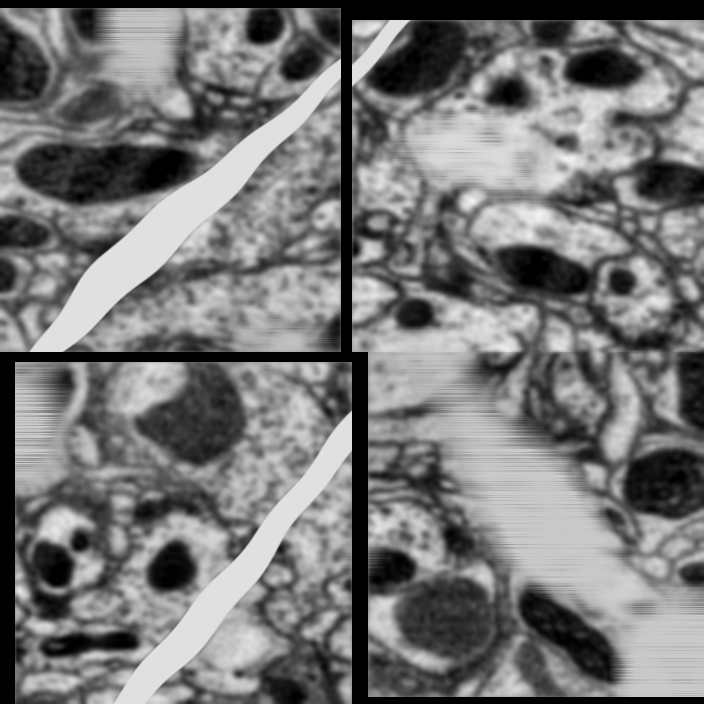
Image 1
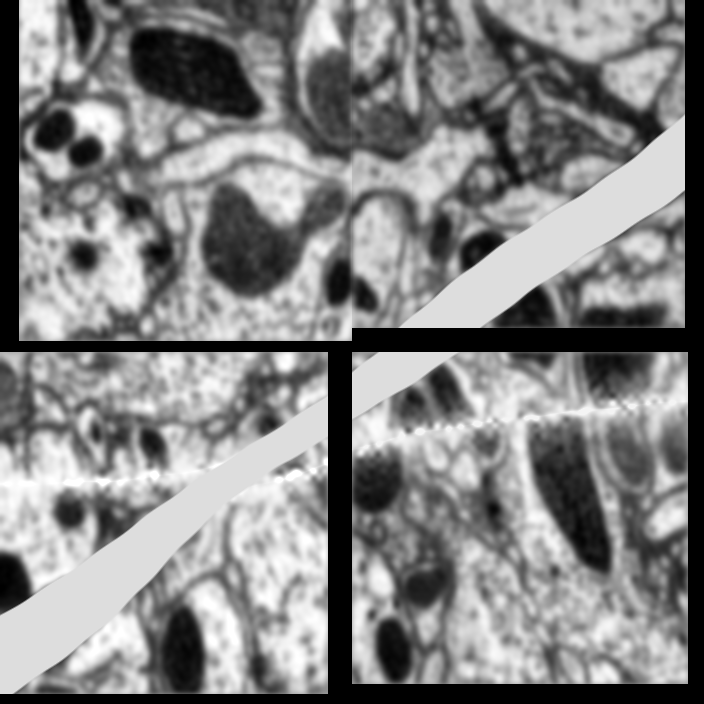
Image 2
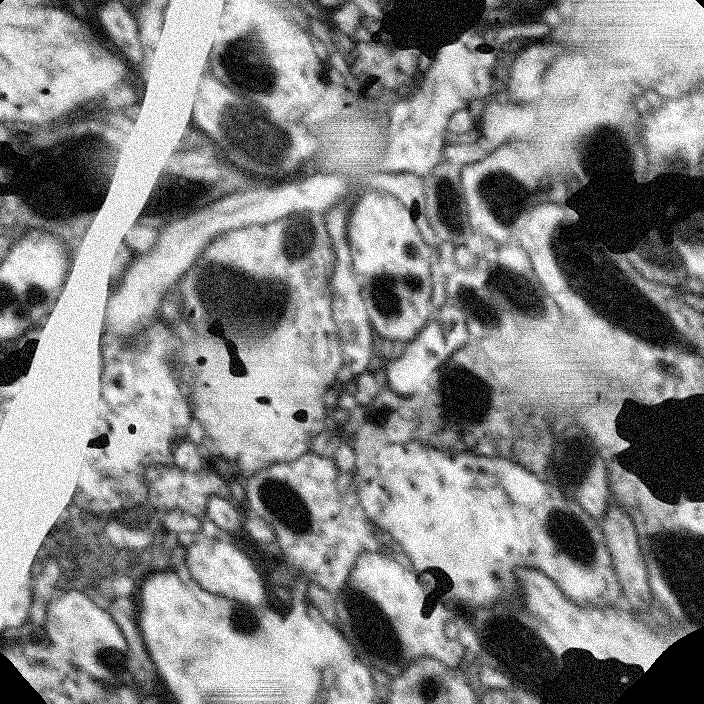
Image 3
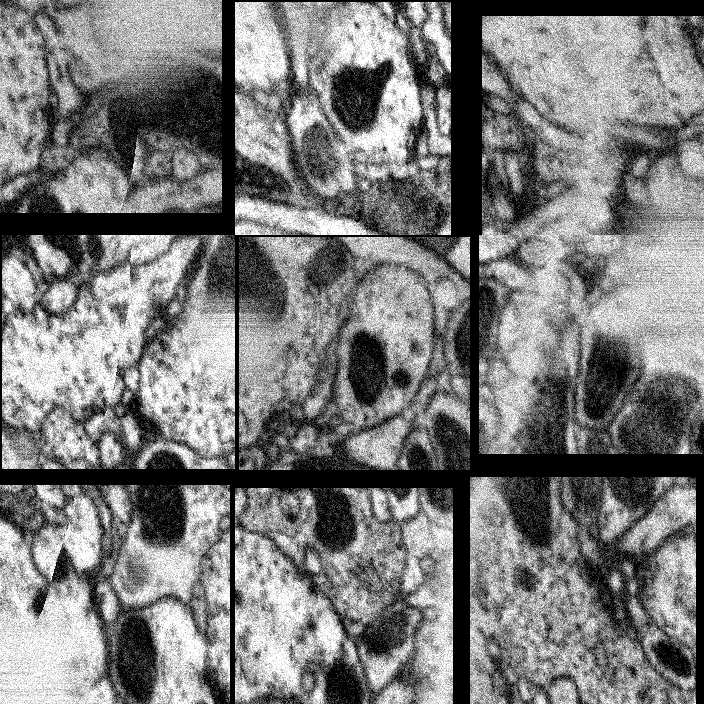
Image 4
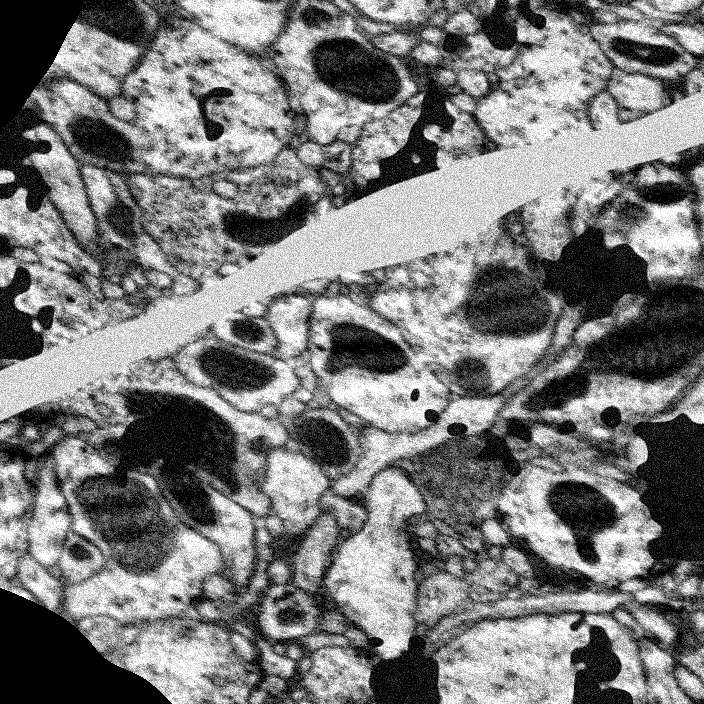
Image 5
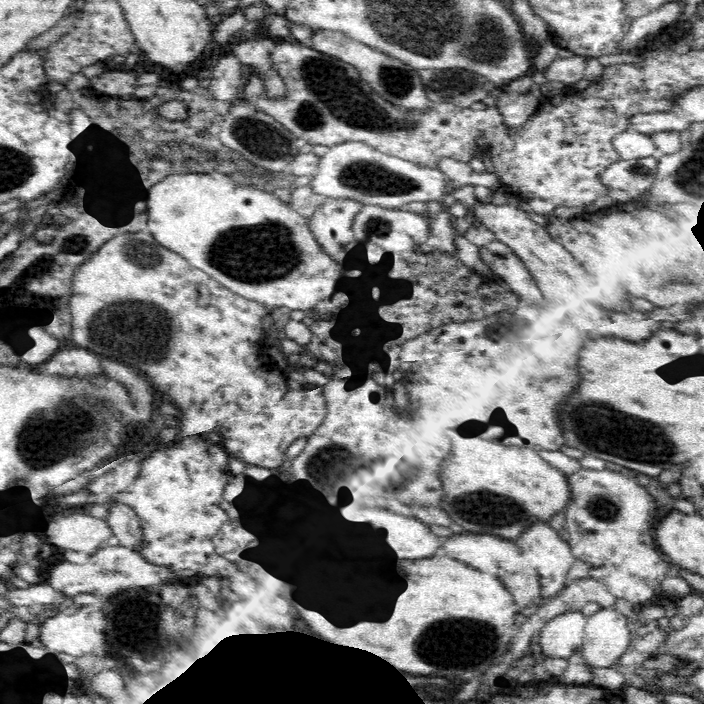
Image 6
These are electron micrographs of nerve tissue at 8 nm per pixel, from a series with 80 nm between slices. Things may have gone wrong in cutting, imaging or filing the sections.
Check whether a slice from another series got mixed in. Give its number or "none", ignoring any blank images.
none

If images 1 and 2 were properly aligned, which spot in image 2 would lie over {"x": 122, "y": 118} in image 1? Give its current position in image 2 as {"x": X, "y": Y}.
{"x": 627, "y": 486}

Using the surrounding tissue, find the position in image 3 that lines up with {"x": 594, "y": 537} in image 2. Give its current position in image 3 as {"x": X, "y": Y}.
{"x": 676, "y": 337}

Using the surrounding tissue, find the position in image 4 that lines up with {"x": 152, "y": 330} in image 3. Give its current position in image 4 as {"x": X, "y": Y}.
{"x": 151, "y": 264}

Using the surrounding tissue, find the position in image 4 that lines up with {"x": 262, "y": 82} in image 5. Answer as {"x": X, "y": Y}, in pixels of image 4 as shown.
{"x": 218, "y": 579}

